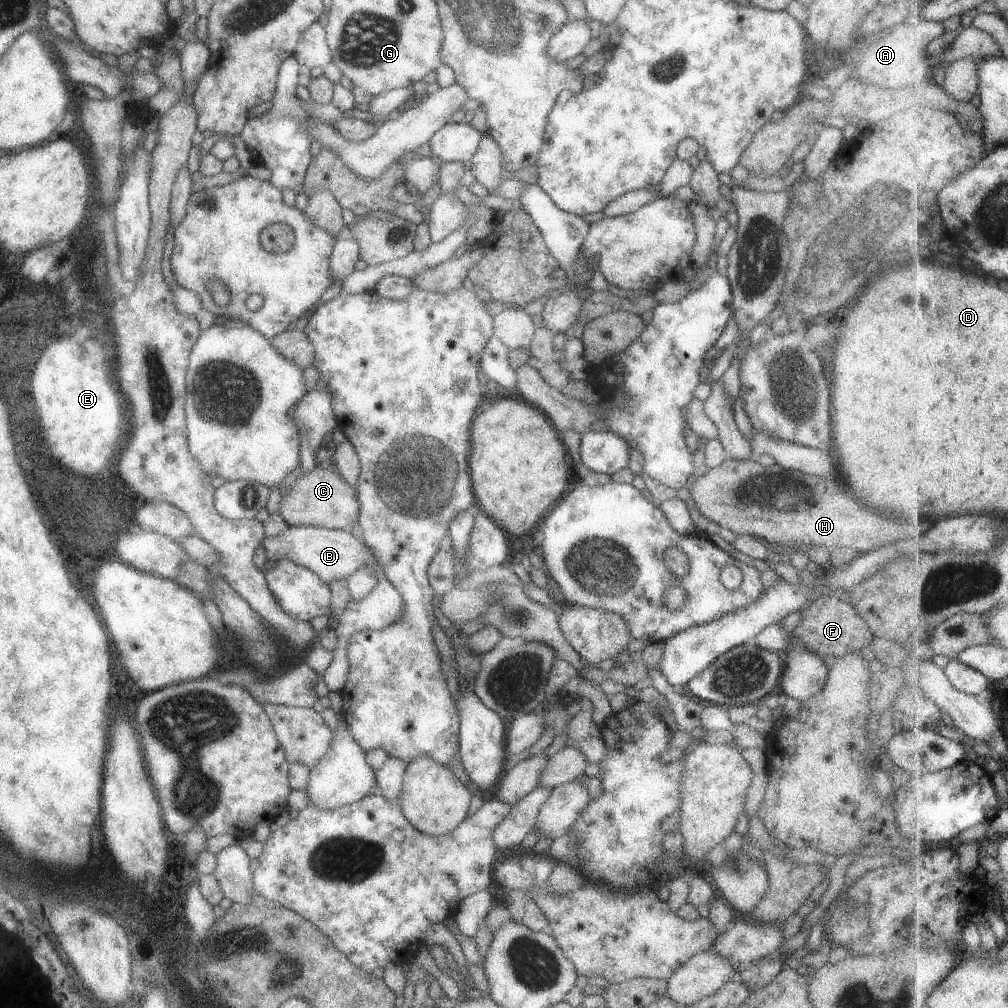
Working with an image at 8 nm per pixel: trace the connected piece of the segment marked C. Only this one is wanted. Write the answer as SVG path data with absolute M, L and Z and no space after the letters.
M311 469L299 475L285 494L280 493L276 511L287 525L316 526L328 529L351 529L357 516L356 489L349 486L333 469Z

